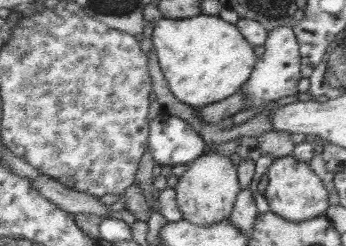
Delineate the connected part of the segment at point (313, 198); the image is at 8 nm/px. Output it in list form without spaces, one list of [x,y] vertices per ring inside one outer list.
[[[294,156],[276,158],[268,168],[266,201],[269,211],[286,221],[302,222],[323,216],[329,207],[329,195],[320,177],[310,169],[308,162],[298,161]]]

